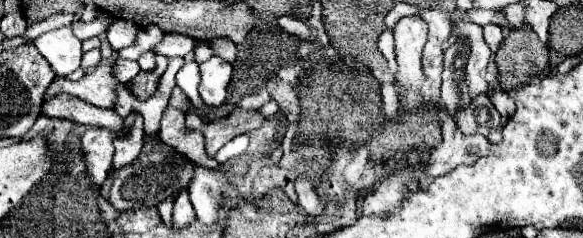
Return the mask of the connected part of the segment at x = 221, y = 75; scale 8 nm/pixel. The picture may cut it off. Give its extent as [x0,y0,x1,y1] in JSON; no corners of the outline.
[200,57,232,107]

